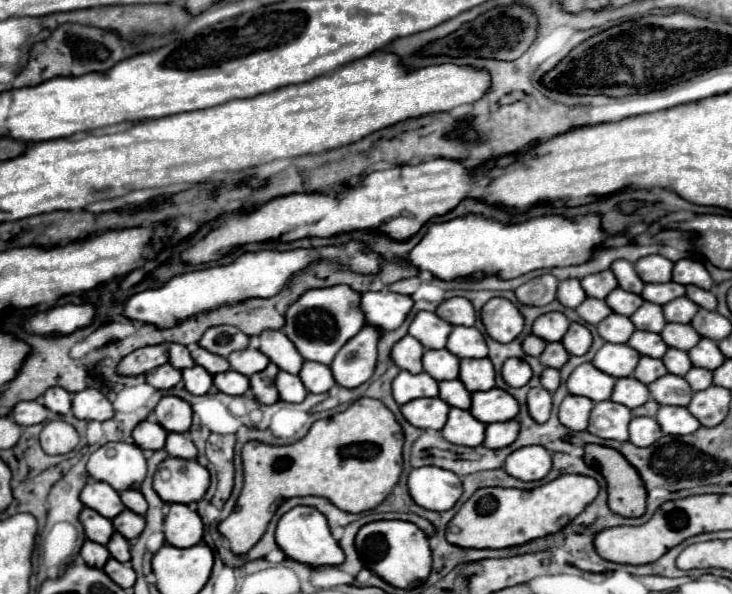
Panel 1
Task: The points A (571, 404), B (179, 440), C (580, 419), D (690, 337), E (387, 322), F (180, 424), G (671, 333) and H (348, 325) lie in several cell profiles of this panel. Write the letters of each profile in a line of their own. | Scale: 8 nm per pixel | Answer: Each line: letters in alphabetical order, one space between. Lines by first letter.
A C
B
D G
E
F
H

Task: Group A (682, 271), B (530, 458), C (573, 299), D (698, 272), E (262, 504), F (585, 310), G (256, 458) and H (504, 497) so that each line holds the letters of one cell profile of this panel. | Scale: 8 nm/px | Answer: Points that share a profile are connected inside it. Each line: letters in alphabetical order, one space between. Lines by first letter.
A D
B
C
E G
F
H

